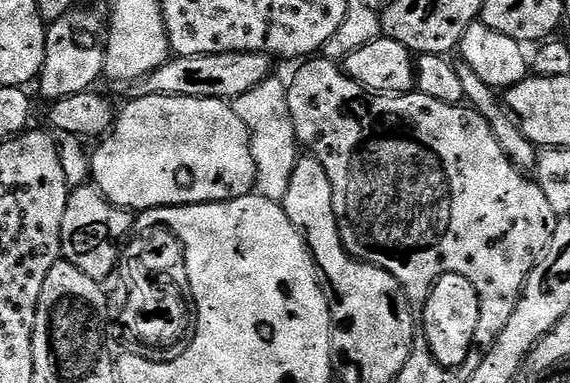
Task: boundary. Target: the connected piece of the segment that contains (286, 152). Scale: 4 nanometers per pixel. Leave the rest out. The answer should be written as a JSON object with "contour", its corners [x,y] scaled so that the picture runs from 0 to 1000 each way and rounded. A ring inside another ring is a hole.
{"contour":[[[470,201],[447,232],[440,232],[440,240],[407,261],[405,277],[437,342],[437,376],[449,431],[449,507],[468,522],[495,527],[525,413],[525,376],[511,316],[505,225],[488,201]]]}

